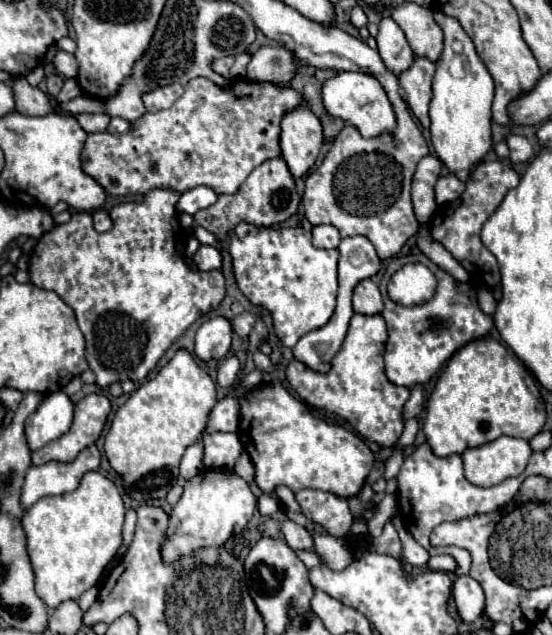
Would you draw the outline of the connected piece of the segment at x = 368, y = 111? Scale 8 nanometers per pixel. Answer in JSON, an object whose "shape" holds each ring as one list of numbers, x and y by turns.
{"shape":[[341,72,335,78,327,80,323,86,323,104,331,116,337,116,349,124,353,124,363,138,395,134,397,116,393,104,389,102,385,90,377,82,375,76,357,74,357,72]]}

